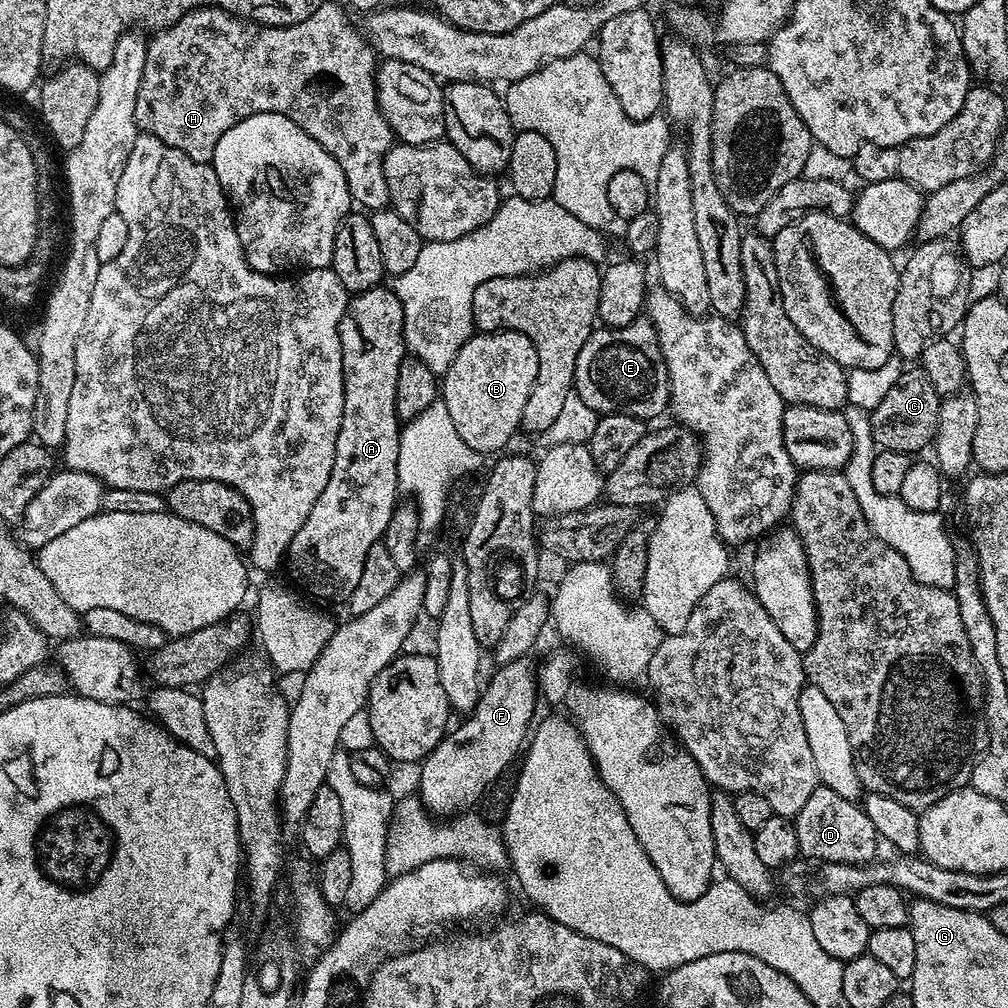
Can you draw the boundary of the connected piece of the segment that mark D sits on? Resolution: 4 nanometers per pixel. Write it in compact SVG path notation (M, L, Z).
M818 786L806 806L794 817L800 856L826 864L870 864L877 859L878 837L874 822L857 801L842 798L834 790Z

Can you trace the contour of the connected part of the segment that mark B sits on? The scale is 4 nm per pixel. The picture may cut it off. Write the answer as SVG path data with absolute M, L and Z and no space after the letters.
M503 330L480 332L454 354L454 362L444 371L438 392L446 410L450 410L458 438L475 452L499 453L504 450L499 448L506 447L512 435L521 431L522 409L526 398L530 398L534 378L538 378L538 350L526 334Z

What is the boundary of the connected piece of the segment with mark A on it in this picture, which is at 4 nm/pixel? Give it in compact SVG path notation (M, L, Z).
M377 286L357 292L349 299L348 308L340 323L342 342L342 370L344 371L344 409L342 426L338 430L338 446L334 450L334 470L326 490L318 494L306 522L294 534L286 557L286 569L305 588L309 597L320 600L347 601L358 578L362 576L370 546L381 543L386 526L398 503L398 442L402 422L396 416L394 390L398 390L398 366L406 355L404 343L404 315L402 302L398 302L391 287Z

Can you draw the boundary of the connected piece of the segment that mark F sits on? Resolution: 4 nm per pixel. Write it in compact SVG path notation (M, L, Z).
M525 658L501 665L489 680L487 677L474 710L467 713L465 720L468 721L458 725L457 728L455 725L440 741L440 745L419 765L418 796L423 800L429 813L440 818L448 818L471 809L468 807L511 766L512 759L516 755L516 759L521 755L534 724L532 715L536 712L536 696L538 700L538 672L535 667L532 669L530 661L531 659Z

